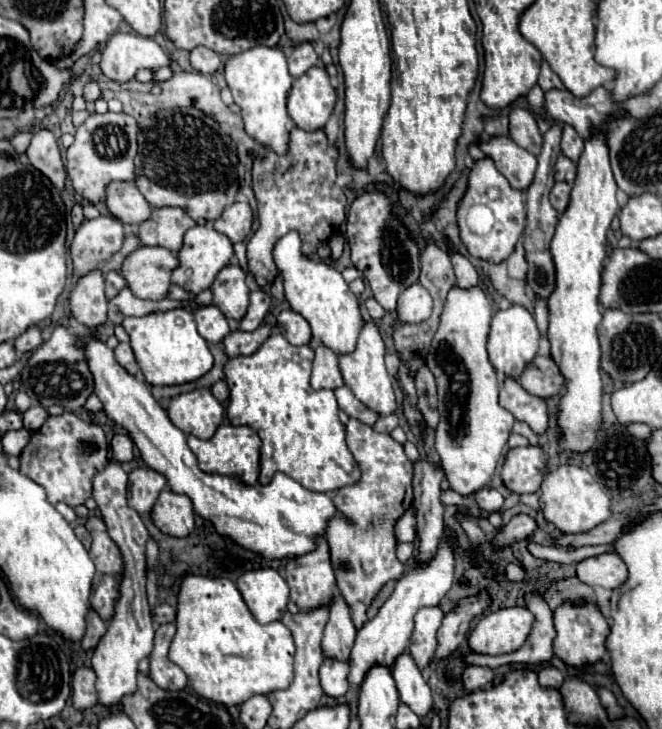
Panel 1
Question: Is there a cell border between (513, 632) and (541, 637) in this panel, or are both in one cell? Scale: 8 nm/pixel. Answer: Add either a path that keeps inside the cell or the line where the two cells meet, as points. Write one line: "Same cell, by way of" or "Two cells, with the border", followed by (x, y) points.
Two cells, with the border (470, 652), (497, 656), (514, 653), (517, 649), (520, 649), (525, 644), (530, 632), (532, 632), (534, 619), (531, 611), (524, 605)

